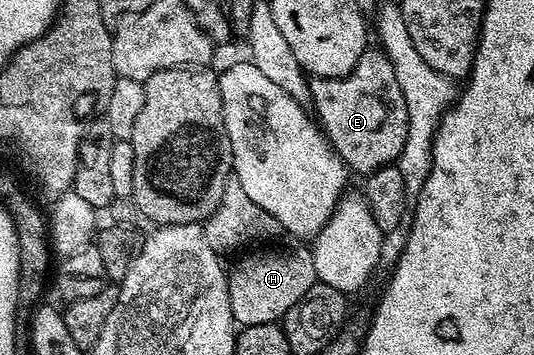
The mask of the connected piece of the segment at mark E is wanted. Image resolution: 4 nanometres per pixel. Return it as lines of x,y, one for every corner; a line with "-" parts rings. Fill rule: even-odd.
368,49
357,61
357,65
347,75
341,77
318,77
310,80
311,107
317,116
318,126
321,128
330,148
342,159
343,164
352,172
360,171
363,177
382,167
390,167
396,162
405,147
407,117
405,99
401,88
394,77
393,62
382,49

